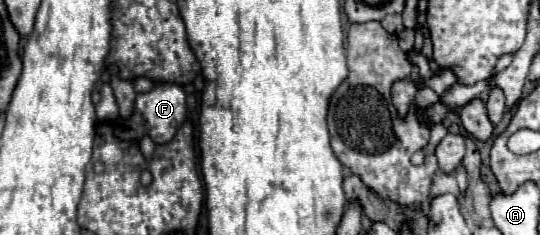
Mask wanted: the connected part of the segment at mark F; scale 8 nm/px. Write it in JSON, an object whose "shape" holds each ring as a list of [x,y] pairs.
{"shape":[[[160,84],[150,92],[138,94],[136,112],[146,124],[146,132],[156,144],[172,140],[186,120],[186,94],[178,84]]]}

